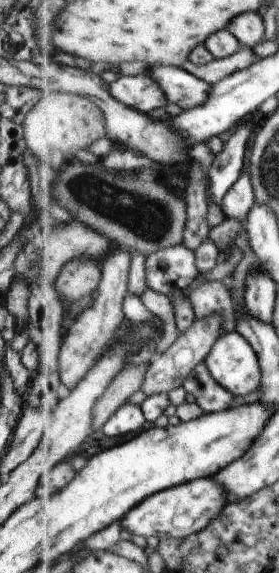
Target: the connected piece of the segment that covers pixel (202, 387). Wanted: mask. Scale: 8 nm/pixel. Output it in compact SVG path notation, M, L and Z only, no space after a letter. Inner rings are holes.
M206 362L200 363L194 369L183 388L196 396L197 402L205 409L205 413L228 411L236 403L236 395L216 381Z

